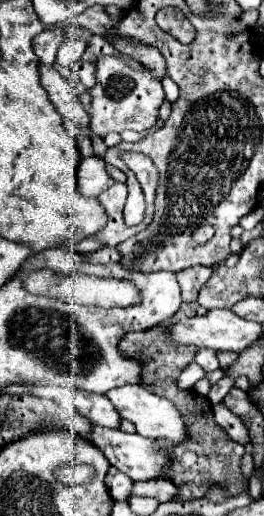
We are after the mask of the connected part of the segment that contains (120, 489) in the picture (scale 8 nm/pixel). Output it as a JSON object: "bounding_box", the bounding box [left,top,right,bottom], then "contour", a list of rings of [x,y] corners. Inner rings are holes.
{"bounding_box":[105,466,133,500],"contour":[[[113,466],[107,472],[105,484],[107,484],[107,488],[115,500],[129,500],[131,498],[131,488],[133,488],[131,478],[127,478],[123,472],[115,470]]]}

